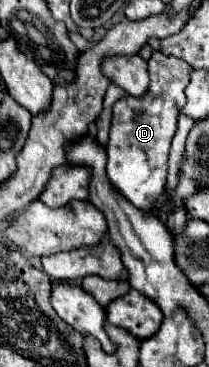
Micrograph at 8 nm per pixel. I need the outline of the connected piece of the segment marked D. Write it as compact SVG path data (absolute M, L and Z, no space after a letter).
M160 50L152 52L148 60L150 70L150 92L142 98L126 96L114 104L110 140L106 146L108 166L106 174L110 184L136 208L150 210L164 194L166 170L168 170L168 150L172 136L176 132L176 120L180 106L186 104L184 88L190 82L188 64L174 56L166 56Z

